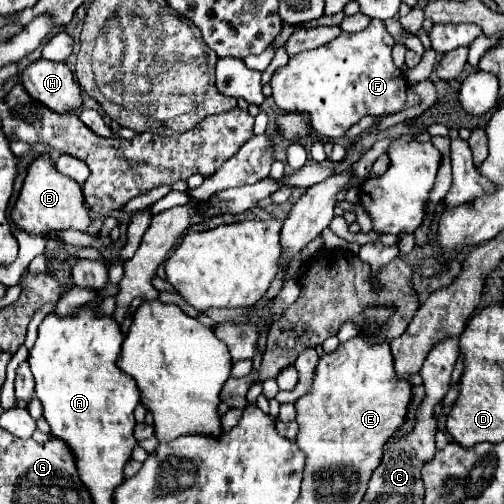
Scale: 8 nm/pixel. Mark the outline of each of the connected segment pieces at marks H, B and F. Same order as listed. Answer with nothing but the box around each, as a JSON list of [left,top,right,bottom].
[[21,58,83,112],[11,154,91,238],[271,20,407,138]]

